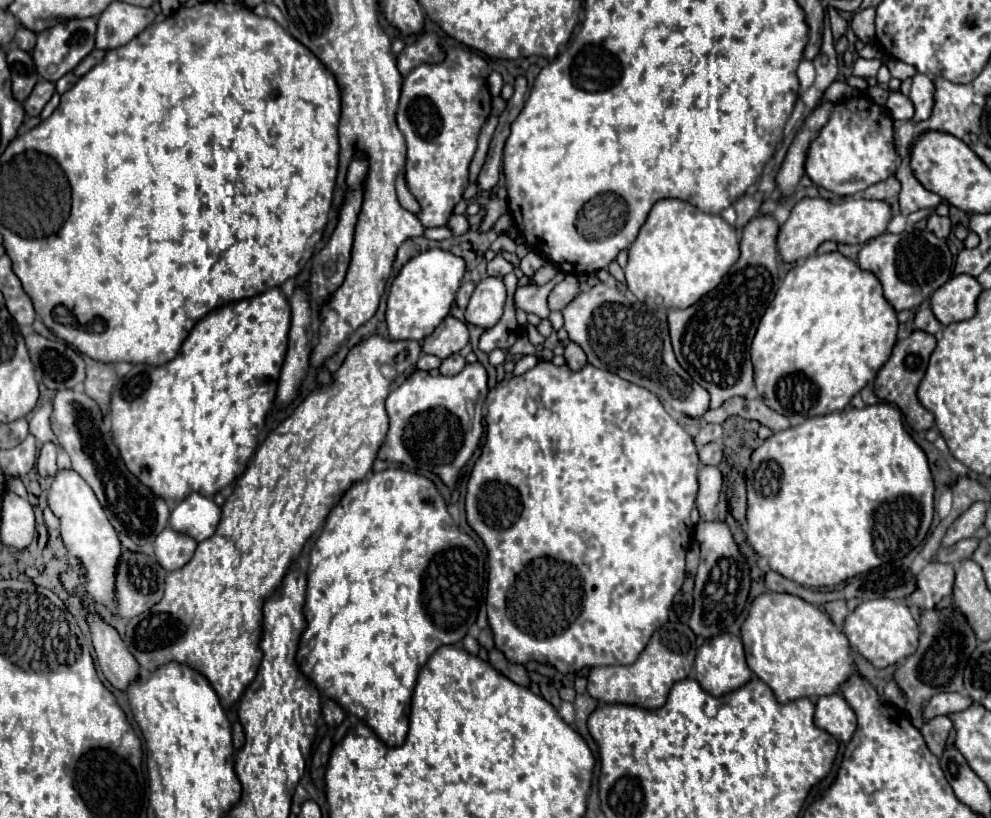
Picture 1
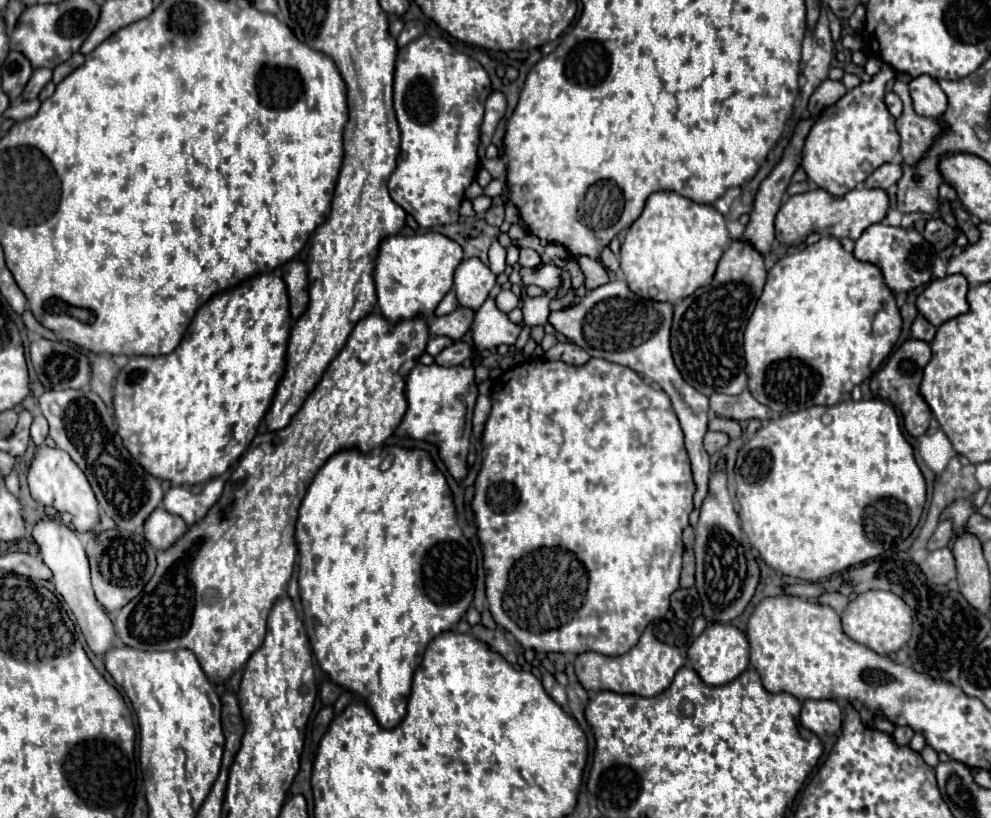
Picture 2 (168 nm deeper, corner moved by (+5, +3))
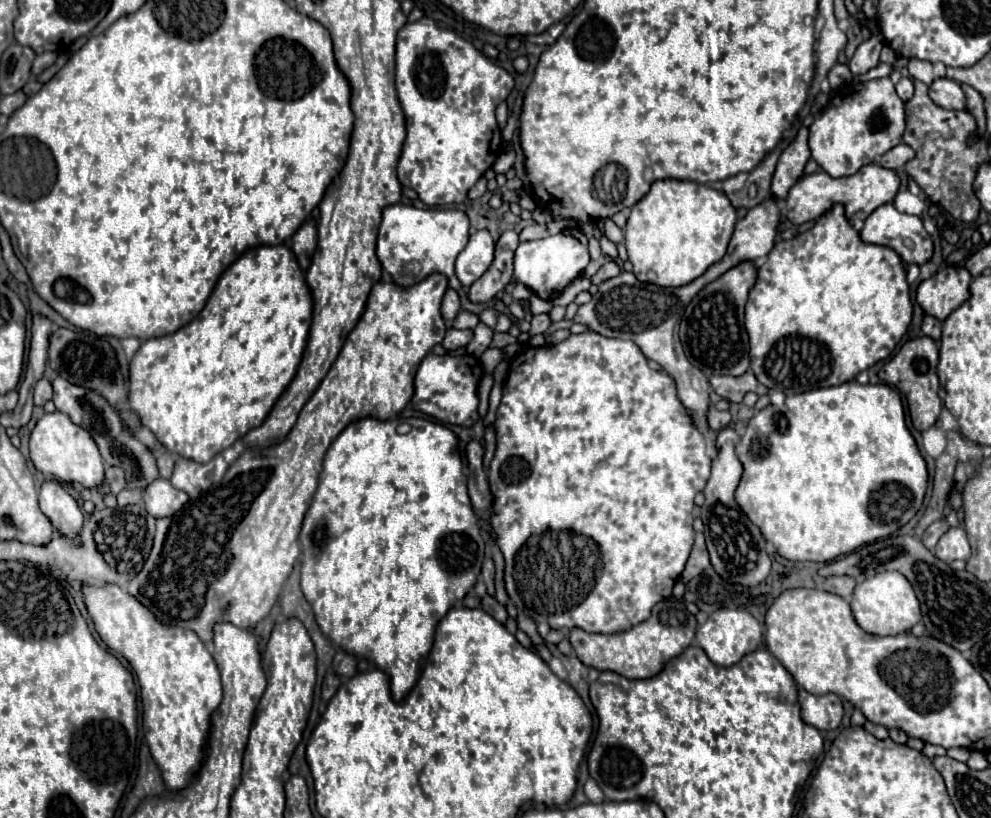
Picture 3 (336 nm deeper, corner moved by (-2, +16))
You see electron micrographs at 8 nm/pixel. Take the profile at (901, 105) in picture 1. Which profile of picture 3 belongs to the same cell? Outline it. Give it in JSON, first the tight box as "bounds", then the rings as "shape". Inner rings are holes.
{"bounds":[895,78,913,102],"shape":[[[899,78],[899,82],[895,84],[895,90],[897,90],[899,98],[903,102],[907,102],[913,96],[913,80],[911,78]]]}

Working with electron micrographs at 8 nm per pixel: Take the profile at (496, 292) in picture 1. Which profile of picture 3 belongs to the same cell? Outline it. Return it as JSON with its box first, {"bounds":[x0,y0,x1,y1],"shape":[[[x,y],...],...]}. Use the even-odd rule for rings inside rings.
{"bounds":[455,230,495,286],"shape":[[[477,230],[469,236],[467,246],[455,262],[455,274],[463,286],[471,286],[493,262],[495,242],[487,230]]]}

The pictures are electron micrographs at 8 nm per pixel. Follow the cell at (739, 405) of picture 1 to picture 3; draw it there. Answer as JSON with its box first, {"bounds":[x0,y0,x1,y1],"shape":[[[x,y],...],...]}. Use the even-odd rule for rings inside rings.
{"bounds":[709,370,767,402],"shape":[[[747,370],[743,376],[709,376],[709,384],[721,398],[729,402],[741,402],[747,392],[755,394],[767,394],[767,388],[763,388],[755,374]]]}

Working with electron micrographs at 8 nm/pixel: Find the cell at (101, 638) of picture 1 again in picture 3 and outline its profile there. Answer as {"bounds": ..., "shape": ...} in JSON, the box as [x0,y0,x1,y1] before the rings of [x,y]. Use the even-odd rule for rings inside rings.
{"bounds":[39,480,83,536],"shape":[[[45,480],[39,488],[41,512],[65,536],[75,536],[83,528],[83,510],[59,480]]]}

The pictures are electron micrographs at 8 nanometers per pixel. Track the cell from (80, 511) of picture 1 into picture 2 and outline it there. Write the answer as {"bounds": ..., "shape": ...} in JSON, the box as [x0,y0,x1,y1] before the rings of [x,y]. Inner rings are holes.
{"bounds":[28,447,100,533],"shape":[[[40,447],[36,449],[36,457],[30,465],[28,473],[28,485],[32,497],[42,505],[52,505],[58,511],[66,511],[72,515],[72,529],[78,533],[90,533],[96,531],[100,525],[100,513],[98,513],[98,501],[94,497],[94,491],[86,479],[86,475],[80,471],[80,467],[70,459],[70,455],[62,449],[52,447]]]}

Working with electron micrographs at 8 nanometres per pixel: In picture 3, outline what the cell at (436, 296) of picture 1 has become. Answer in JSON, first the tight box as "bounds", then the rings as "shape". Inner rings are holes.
{"bounds":[377,204,510,315],"shape":[[[391,204],[383,208],[383,220],[379,226],[377,240],[377,256],[381,260],[383,270],[403,286],[419,282],[427,278],[431,272],[443,272],[449,278],[449,286],[457,290],[461,307],[464,310],[480,314],[485,309],[496,310],[500,314],[510,315],[509,308],[502,300],[492,299],[483,304],[475,304],[468,299],[462,284],[455,276],[455,258],[465,248],[469,240],[469,218],[465,212],[455,208],[437,208],[437,210],[421,210],[409,204]],[[417,262],[419,272],[409,272],[409,264]]]}

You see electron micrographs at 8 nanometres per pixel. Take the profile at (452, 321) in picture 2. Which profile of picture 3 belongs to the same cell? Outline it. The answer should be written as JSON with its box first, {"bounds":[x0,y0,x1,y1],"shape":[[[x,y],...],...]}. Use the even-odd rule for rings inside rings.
{"bounds":[469,230,519,302],"shape":[[[507,230],[495,244],[495,258],[491,268],[471,284],[469,300],[471,302],[489,302],[499,290],[503,290],[513,278],[513,252],[519,244],[517,232]]]}

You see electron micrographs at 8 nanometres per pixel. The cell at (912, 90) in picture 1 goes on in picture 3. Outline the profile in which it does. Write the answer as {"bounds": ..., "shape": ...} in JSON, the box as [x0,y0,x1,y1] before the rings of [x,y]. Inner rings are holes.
{"bounds":[929,78,967,110],"shape":[[[939,78],[931,84],[929,96],[935,104],[941,108],[951,108],[951,110],[967,110],[965,108],[965,94],[961,86],[955,80],[949,78]]]}

